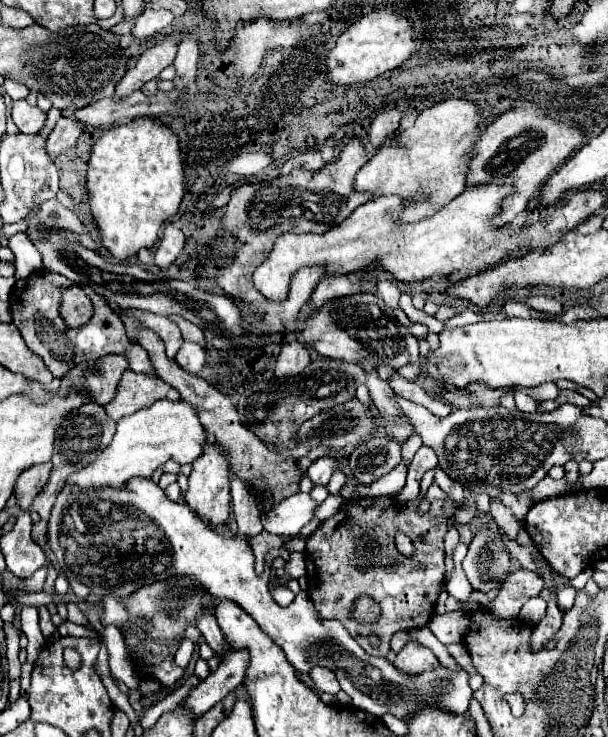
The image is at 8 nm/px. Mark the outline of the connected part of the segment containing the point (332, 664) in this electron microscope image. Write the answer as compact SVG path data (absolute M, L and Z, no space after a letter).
M132 478L126 484L126 490L78 490L76 486L64 486L48 518L48 540L56 556L56 564L64 572L72 592L78 598L114 596L122 600L134 590L148 586L156 580L166 580L176 576L194 578L216 598L232 600L246 614L250 614L258 622L258 626L284 650L288 662L298 672L310 672L314 666L330 668L336 674L340 688L352 698L352 704L374 716L382 716L390 712L400 720L406 720L408 714L418 712L424 704L438 704L454 714L464 714L472 700L472 688L468 686L466 670L452 672L444 666L438 666L432 672L424 672L418 676L404 676L386 658L368 656L338 620L322 618L316 612L306 592L300 592L294 598L294 602L286 608L278 606L268 592L268 578L260 578L254 572L254 554L246 542L246 536L242 532L238 532L232 538L216 534L188 506L180 502L170 502L164 490L158 484L154 484L150 478Z

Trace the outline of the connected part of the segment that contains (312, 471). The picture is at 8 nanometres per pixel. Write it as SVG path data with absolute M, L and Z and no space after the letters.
M320 458L320 460L316 460L316 462L306 470L306 474L308 474L308 478L310 478L314 484L328 484L330 478L332 478L332 474L334 474L334 468L340 468L340 470L346 472L346 474L350 472L348 464L344 464L344 462L336 460L336 458Z

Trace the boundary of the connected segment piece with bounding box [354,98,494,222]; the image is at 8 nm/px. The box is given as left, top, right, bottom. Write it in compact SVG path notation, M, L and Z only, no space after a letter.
M444 100L426 108L408 130L400 130L398 138L382 146L374 158L358 170L354 188L370 192L372 196L400 196L410 202L400 212L402 222L418 222L436 214L440 206L454 200L464 190L464 176L468 170L466 152L480 138L484 128L494 118L482 118L478 110L468 110L468 100Z

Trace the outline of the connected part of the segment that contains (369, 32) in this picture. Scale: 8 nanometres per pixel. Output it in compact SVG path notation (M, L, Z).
M376 10L358 22L354 22L330 48L326 56L326 82L330 84L358 84L368 82L388 70L404 64L416 48L416 40L410 32L410 22L390 10Z

